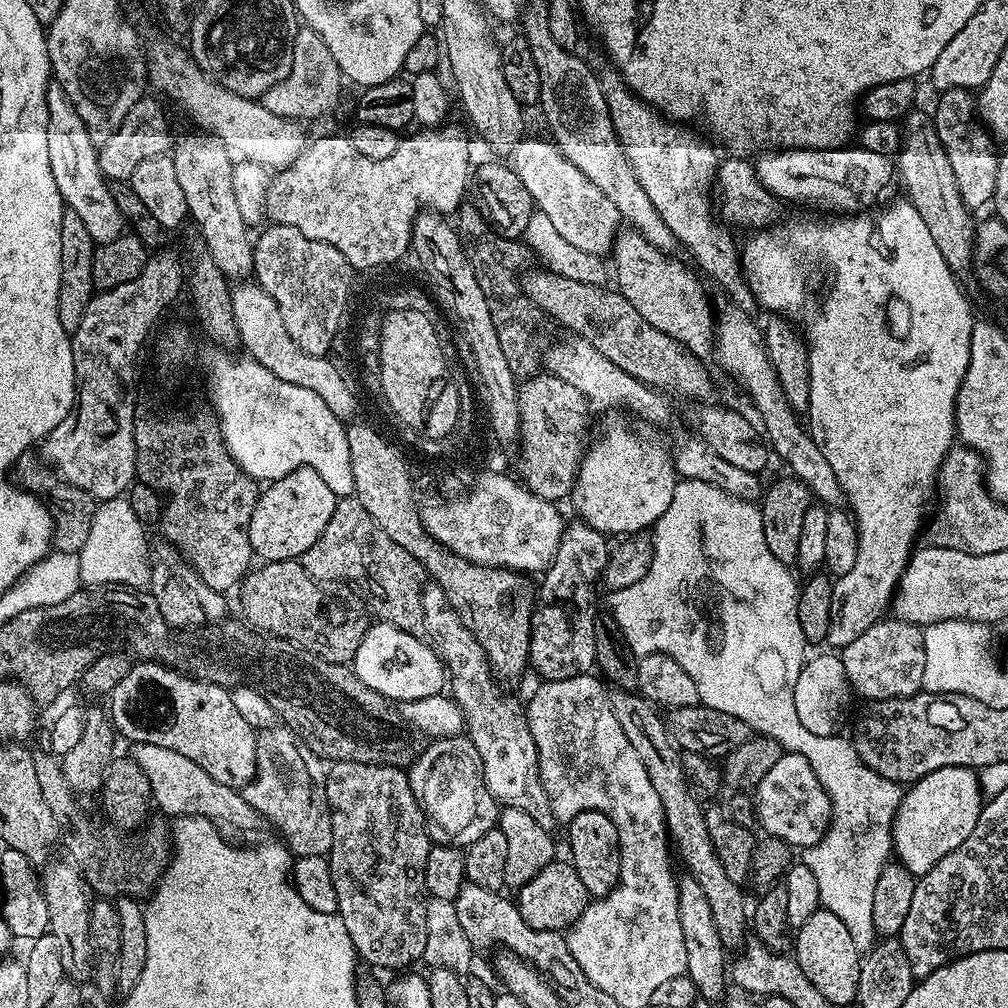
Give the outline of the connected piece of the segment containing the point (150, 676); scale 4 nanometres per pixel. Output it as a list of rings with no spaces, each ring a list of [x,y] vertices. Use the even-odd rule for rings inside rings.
[[[136,662],[133,663],[130,674],[126,674],[126,678],[122,678],[122,682],[118,682],[118,686],[114,686],[114,690],[110,694],[112,700],[112,712],[110,708],[110,720],[114,725],[115,731],[120,732],[126,739],[132,740],[133,745],[153,744],[154,746],[166,746],[166,750],[178,750],[178,754],[186,754],[186,758],[190,758],[190,762],[198,762],[198,766],[202,766],[202,770],[206,770],[206,774],[210,774],[210,778],[214,778],[214,782],[222,782],[222,786],[230,786],[231,788],[240,790],[244,785],[249,784],[256,776],[256,738],[257,733],[248,725],[246,718],[242,718],[242,714],[238,714],[237,707],[232,701],[231,691],[223,684],[211,684],[205,680],[196,680],[192,676],[186,676],[182,672],[175,672],[174,669],[168,668],[164,664],[155,662]]]

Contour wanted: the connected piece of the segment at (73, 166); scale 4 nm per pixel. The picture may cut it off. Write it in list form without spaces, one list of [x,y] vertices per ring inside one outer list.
[[[55,82],[49,83],[46,94],[48,107],[48,141],[50,142],[50,170],[54,174],[54,182],[58,182],[58,190],[62,194],[65,205],[86,225],[92,243],[105,244],[114,242],[114,238],[122,235],[126,228],[124,213],[118,210],[114,198],[108,189],[108,181],[100,173],[100,158],[97,145],[90,138],[82,118],[78,118],[78,110],[70,102],[70,98]]]

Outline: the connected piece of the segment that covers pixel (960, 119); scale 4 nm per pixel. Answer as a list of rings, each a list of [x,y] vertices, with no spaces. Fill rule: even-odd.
[[[951,88],[939,95],[936,110],[932,112],[935,132],[946,150],[950,166],[958,182],[959,193],[970,210],[985,208],[991,203],[994,186],[997,185],[997,162],[999,157],[991,135],[984,130],[972,130],[971,120],[976,116],[976,100],[969,89]]]

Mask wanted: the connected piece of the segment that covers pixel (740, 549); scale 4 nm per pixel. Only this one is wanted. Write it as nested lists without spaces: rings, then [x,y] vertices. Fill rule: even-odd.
[[[681,479],[674,490],[674,498],[670,498],[670,506],[666,506],[666,514],[662,514],[662,518],[656,520],[654,527],[651,529],[650,537],[652,561],[650,562],[649,572],[634,586],[626,586],[625,589],[617,591],[611,597],[613,600],[610,615],[618,622],[622,634],[635,656],[639,658],[649,656],[652,652],[664,652],[670,658],[674,658],[674,662],[678,662],[682,666],[682,670],[686,670],[686,674],[690,674],[690,678],[694,678],[694,686],[698,686],[700,704],[703,707],[722,710],[726,714],[734,714],[734,718],[742,718],[742,722],[749,724],[753,733],[774,738],[784,752],[797,752],[803,758],[809,760],[811,769],[814,770],[818,776],[818,781],[821,782],[826,794],[832,800],[832,821],[831,827],[818,844],[803,849],[802,863],[812,871],[814,878],[818,878],[818,894],[822,907],[827,912],[831,908],[836,908],[836,914],[840,912],[838,918],[844,916],[842,923],[846,925],[846,930],[850,930],[850,938],[854,938],[854,946],[861,954],[869,953],[878,940],[874,930],[874,918],[872,917],[874,886],[878,882],[878,874],[882,874],[882,866],[889,863],[890,857],[893,855],[892,823],[900,805],[902,788],[901,785],[895,784],[890,778],[882,778],[882,774],[870,770],[870,766],[866,766],[866,762],[862,762],[858,750],[852,745],[852,741],[847,735],[819,736],[818,734],[810,734],[810,730],[806,730],[796,720],[794,686],[798,686],[798,674],[803,670],[806,663],[806,655],[804,656],[806,641],[802,634],[802,622],[798,622],[800,588],[798,587],[798,580],[796,584],[795,578],[792,577],[793,569],[789,565],[778,562],[778,558],[774,558],[774,554],[770,554],[770,546],[766,546],[766,534],[764,533],[764,523],[759,507],[749,500],[734,498],[730,494],[726,494],[726,490],[718,490],[718,486],[714,486],[710,482]]]

